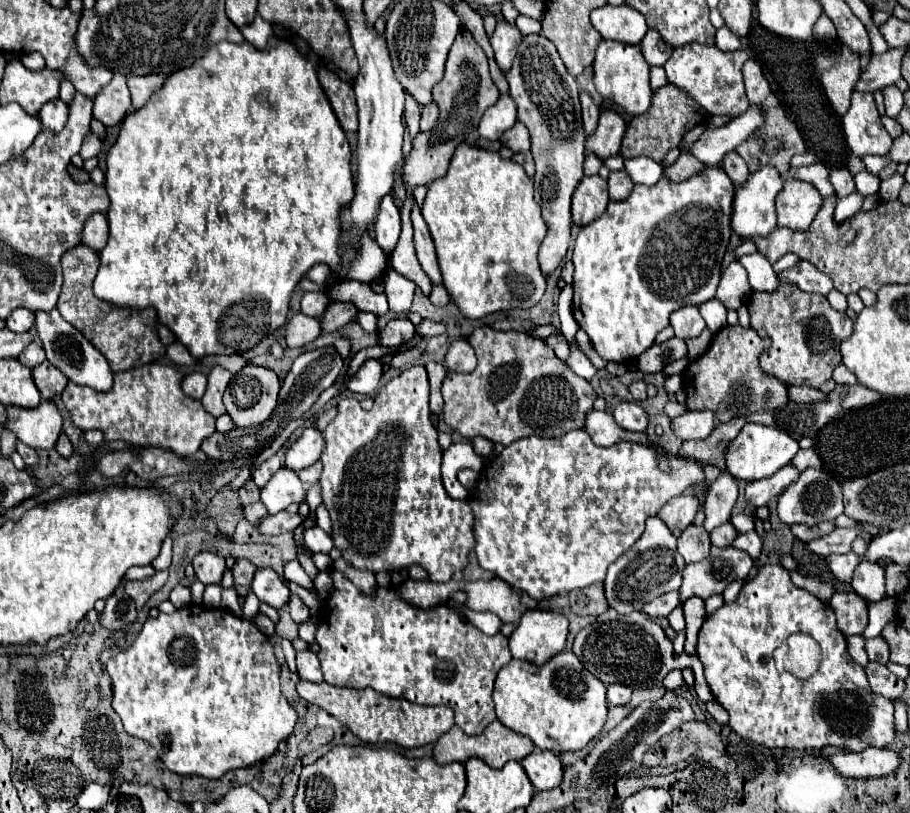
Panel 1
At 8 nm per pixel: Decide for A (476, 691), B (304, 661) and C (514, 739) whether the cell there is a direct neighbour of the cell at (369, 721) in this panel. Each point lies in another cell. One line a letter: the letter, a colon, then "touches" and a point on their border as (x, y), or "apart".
A: touches (394, 697)
B: touches (312, 681)
C: touches (444, 733)

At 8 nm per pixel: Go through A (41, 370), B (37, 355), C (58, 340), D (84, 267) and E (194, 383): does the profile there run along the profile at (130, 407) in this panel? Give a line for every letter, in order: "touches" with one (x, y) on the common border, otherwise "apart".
A: touches (63, 388)
B: apart
C: touches (92, 387)
D: touches (135, 366)
E: touches (185, 393)

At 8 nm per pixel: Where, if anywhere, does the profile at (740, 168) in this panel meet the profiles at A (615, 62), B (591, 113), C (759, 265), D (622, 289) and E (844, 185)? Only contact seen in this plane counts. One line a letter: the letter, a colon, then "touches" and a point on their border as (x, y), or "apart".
A: apart
B: apart
C: apart
D: touches (728, 175)
E: apart

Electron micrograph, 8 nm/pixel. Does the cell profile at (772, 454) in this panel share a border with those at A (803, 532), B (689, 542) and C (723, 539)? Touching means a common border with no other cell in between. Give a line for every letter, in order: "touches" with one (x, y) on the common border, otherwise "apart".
A: apart
B: apart
C: apart

